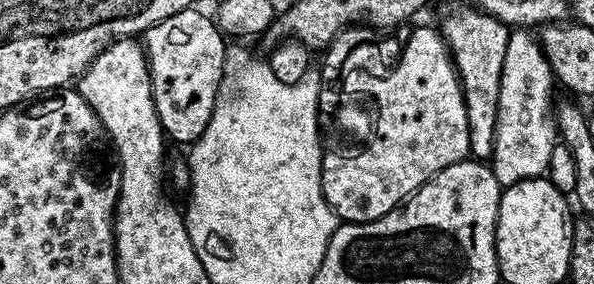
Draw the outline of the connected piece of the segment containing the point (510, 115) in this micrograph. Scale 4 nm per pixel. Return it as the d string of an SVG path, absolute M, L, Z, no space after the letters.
M514 29L507 40L507 53L503 56L503 76L499 80L499 112L495 120L495 144L491 159L493 175L502 188L514 186L516 182L528 178L542 177L548 171L551 152L559 144L555 101L553 102L553 69L546 60L545 53L541 51L538 39L529 34L532 33L528 29Z

